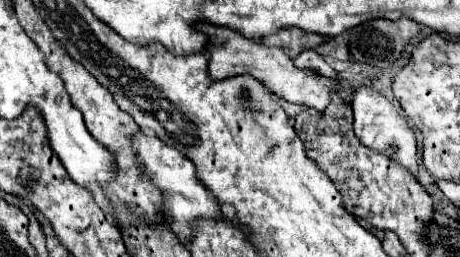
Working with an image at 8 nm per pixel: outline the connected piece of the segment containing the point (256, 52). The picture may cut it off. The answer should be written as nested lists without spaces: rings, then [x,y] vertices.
[[[200,23],[200,31],[204,31],[210,37],[210,45],[208,45],[210,65],[208,65],[208,69],[210,69],[212,79],[226,79],[226,77],[232,77],[232,75],[250,73],[252,77],[260,79],[276,97],[282,97],[290,103],[314,107],[318,111],[322,111],[330,103],[330,91],[334,91],[334,89],[338,89],[340,95],[346,101],[352,99],[354,87],[350,83],[340,83],[336,79],[322,77],[314,71],[298,69],[294,65],[294,61],[280,47],[266,47],[262,43],[246,39],[238,31],[232,31],[228,27],[216,27],[216,25],[210,25],[210,23]]]

